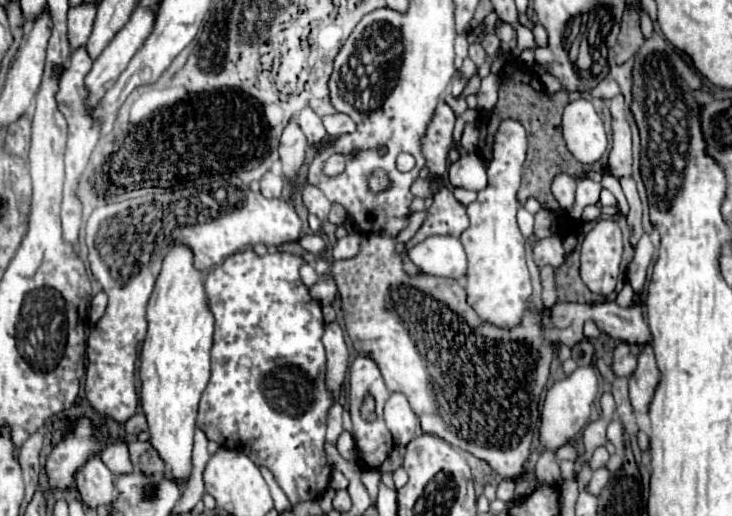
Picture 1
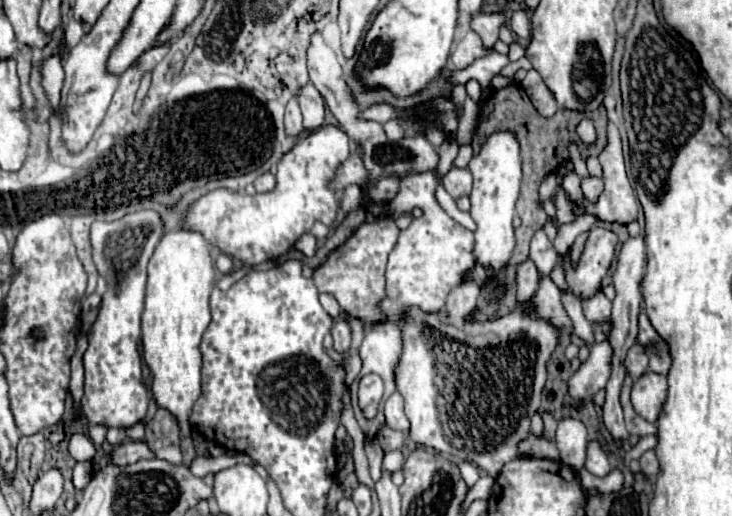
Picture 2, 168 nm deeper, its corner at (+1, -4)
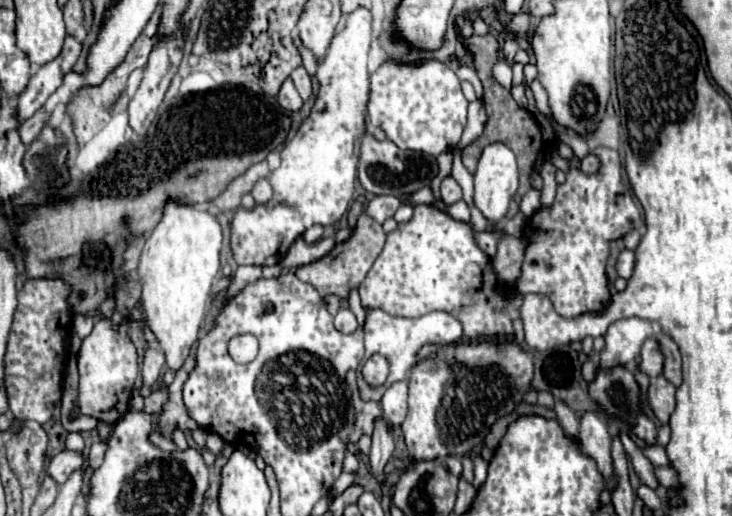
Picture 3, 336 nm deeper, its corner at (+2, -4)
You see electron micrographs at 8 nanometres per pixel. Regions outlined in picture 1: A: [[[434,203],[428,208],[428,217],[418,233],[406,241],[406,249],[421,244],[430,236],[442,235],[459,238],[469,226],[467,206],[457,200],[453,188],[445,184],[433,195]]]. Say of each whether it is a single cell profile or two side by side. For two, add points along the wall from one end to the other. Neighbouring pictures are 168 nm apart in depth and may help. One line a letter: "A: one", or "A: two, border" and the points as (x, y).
A: one

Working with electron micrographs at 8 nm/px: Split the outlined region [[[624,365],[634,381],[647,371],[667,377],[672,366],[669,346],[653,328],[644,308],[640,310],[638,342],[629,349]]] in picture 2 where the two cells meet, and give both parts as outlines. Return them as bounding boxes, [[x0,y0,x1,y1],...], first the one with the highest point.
[[638,309,672,377],[624,342,649,381]]

